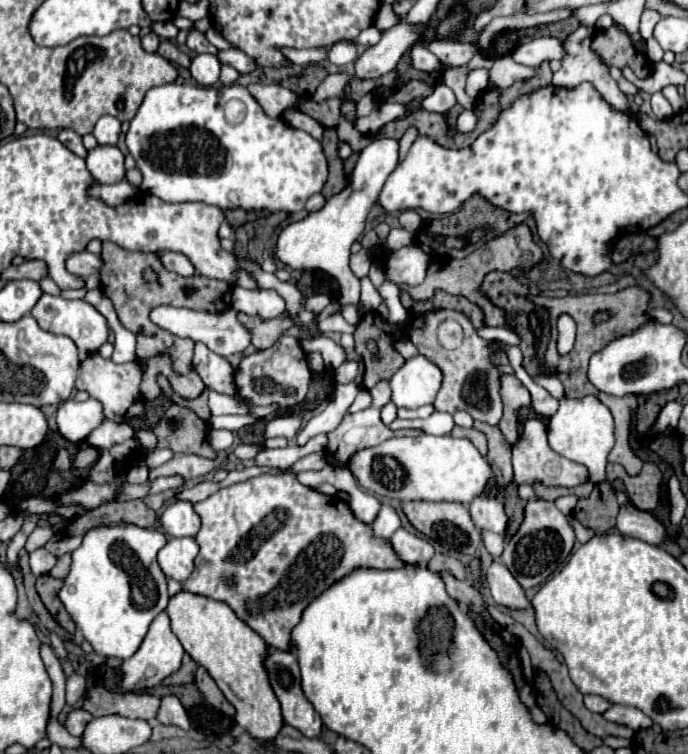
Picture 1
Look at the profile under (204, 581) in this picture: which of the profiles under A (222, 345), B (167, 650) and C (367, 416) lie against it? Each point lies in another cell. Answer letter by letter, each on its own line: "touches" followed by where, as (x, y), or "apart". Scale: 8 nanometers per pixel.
A: apart
B: apart
C: touches (325, 457)

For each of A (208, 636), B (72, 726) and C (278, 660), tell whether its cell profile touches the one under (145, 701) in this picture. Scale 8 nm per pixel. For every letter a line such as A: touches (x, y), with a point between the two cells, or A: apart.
A: apart
B: touches (86, 711)
C: apart

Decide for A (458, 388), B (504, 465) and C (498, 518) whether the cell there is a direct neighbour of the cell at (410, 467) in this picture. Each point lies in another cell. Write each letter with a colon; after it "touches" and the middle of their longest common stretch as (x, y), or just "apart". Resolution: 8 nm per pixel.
A: apart
B: touches (489, 466)
C: touches (475, 497)

